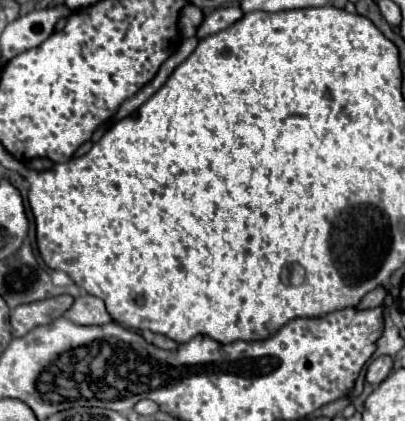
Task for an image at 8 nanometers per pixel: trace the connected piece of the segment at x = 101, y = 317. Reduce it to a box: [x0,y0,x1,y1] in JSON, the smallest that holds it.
[65,295,111,325]

